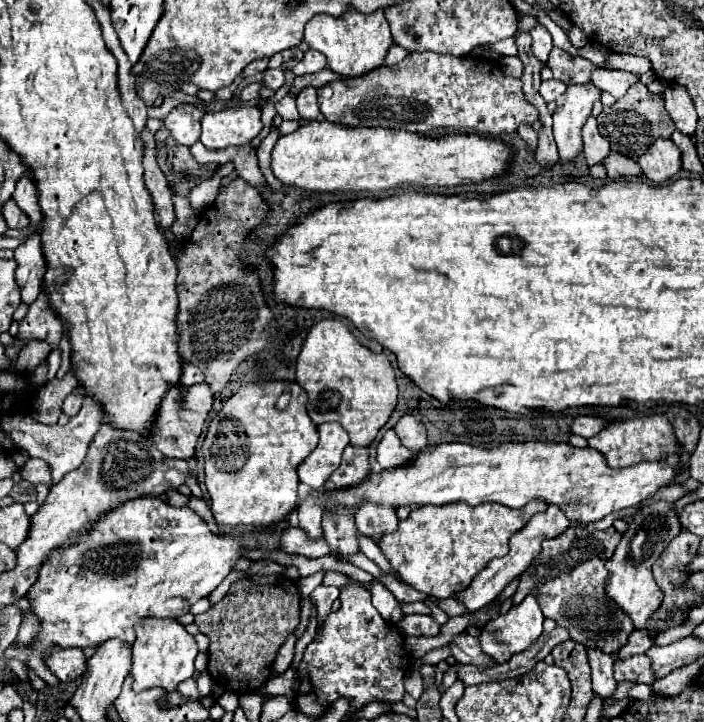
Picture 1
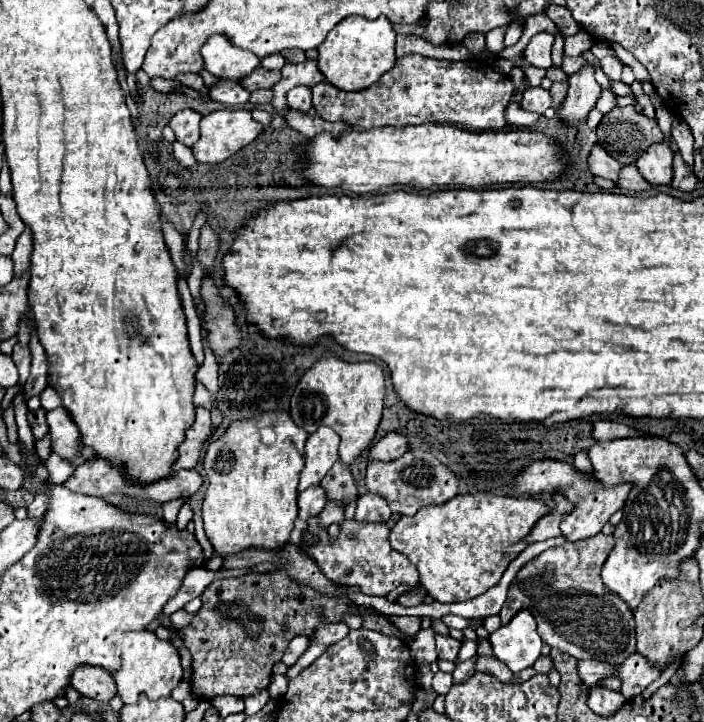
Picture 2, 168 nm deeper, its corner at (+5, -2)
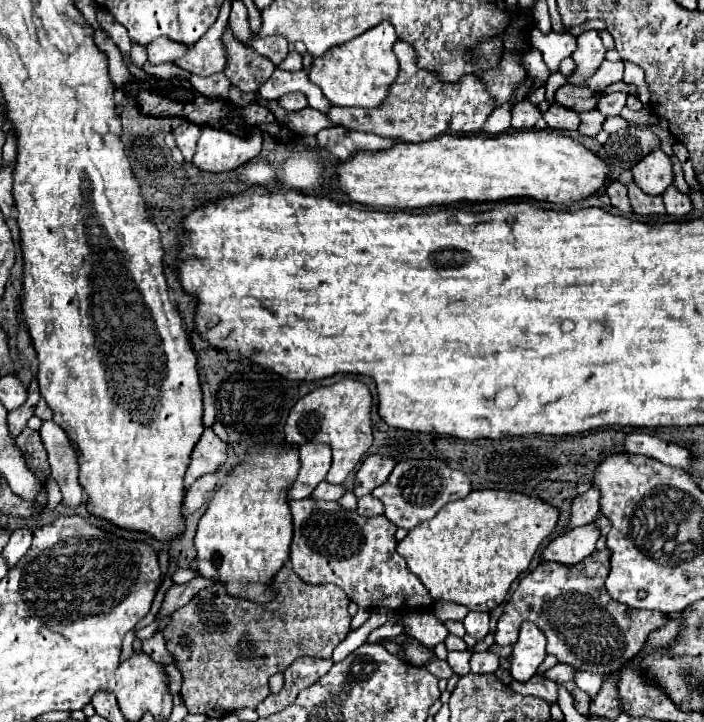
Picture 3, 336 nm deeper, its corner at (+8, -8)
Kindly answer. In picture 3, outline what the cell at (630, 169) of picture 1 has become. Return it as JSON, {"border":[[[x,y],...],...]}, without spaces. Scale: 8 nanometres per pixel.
{"border":[[[634,182],[628,184],[628,198],[630,198],[632,208],[634,208],[636,214],[642,214],[642,216],[664,214],[662,196],[650,196],[650,194],[642,192]]]}

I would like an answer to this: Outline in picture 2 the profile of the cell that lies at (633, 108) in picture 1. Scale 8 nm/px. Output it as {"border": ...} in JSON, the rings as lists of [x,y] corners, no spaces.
{"border":[[[615,106],[609,116],[597,126],[599,144],[623,166],[635,164],[637,158],[655,142],[663,142],[663,132],[657,120],[637,114],[633,106]]]}

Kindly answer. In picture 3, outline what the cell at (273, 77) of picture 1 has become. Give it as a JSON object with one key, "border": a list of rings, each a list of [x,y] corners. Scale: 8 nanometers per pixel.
{"border":[[[230,28],[224,34],[224,44],[228,48],[228,66],[224,70],[226,78],[242,92],[246,94],[256,94],[258,88],[268,80],[268,76],[276,70],[276,66],[252,52],[246,50],[242,44],[238,44],[230,32]]]}

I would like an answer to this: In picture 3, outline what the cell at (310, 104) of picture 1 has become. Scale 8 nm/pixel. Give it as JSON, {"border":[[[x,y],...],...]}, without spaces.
{"border":[[[292,92],[292,94],[286,94],[286,96],[282,96],[282,98],[278,100],[278,104],[280,104],[280,106],[282,106],[282,104],[288,104],[288,106],[282,106],[282,108],[292,110],[292,112],[302,110],[302,108],[306,108],[306,106],[308,106],[306,96],[302,96],[302,92]]]}

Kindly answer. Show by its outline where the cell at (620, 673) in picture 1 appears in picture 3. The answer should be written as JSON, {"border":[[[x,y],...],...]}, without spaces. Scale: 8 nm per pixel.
{"border":[[[556,664],[554,668],[546,670],[544,676],[566,686],[570,692],[576,688],[576,682],[574,682],[574,674],[576,674],[576,668],[570,668],[570,664]]]}

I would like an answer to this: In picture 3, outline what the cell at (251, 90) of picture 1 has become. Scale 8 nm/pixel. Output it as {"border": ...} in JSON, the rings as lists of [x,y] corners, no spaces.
{"border":[[[214,74],[214,76],[208,76],[208,78],[192,76],[190,82],[206,98],[222,98],[222,100],[230,98],[230,86],[232,84],[224,74]]]}

